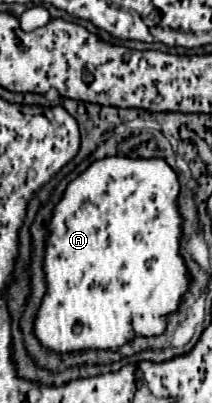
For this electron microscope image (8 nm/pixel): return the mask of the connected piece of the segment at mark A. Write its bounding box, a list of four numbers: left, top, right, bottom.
[33,156,191,354]

